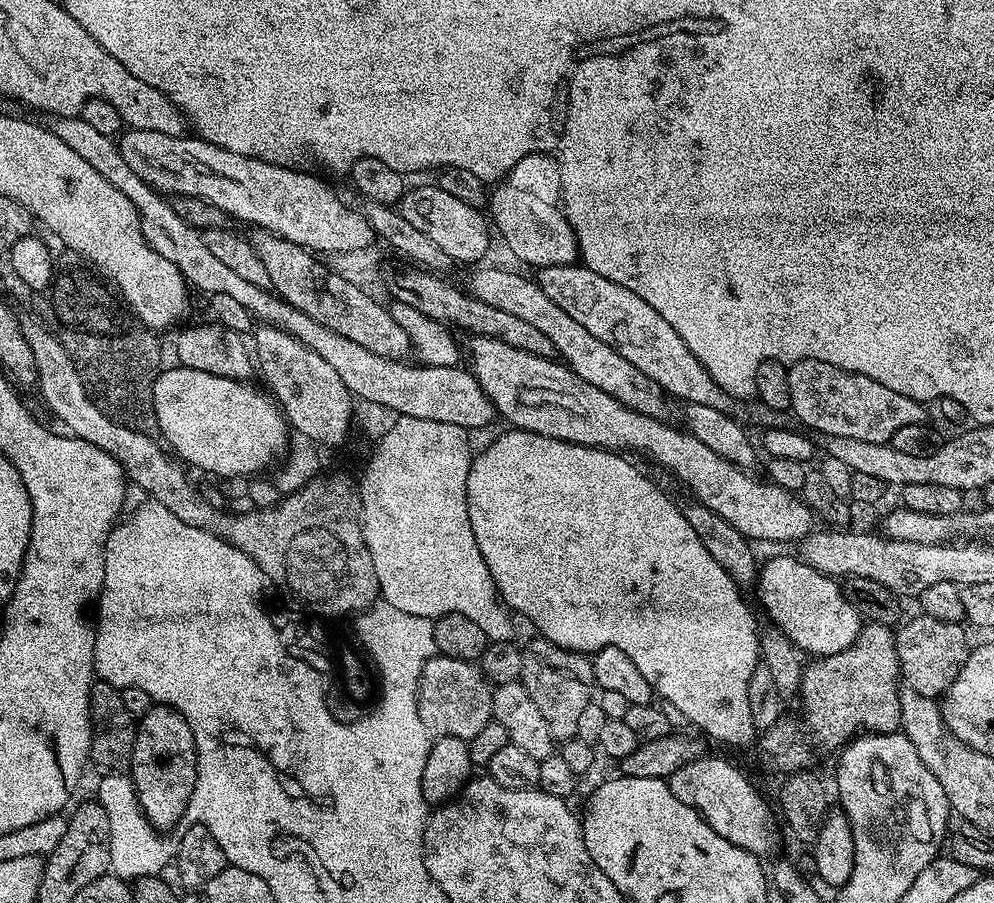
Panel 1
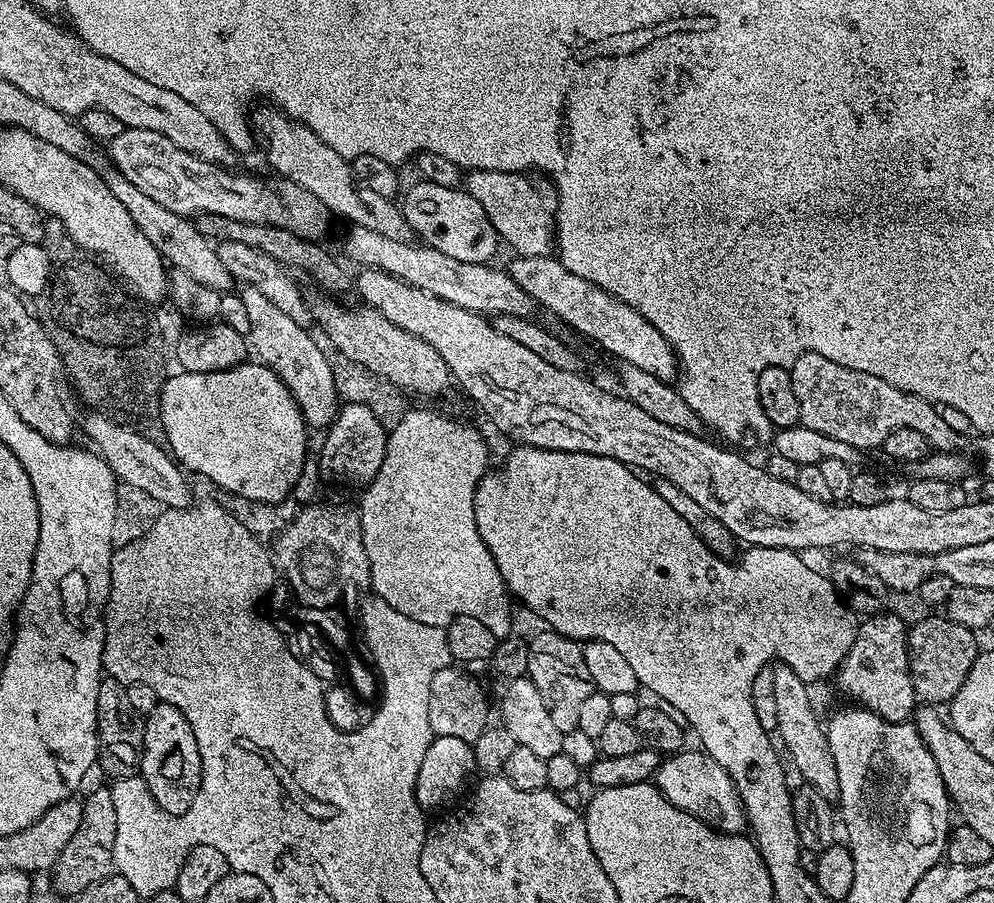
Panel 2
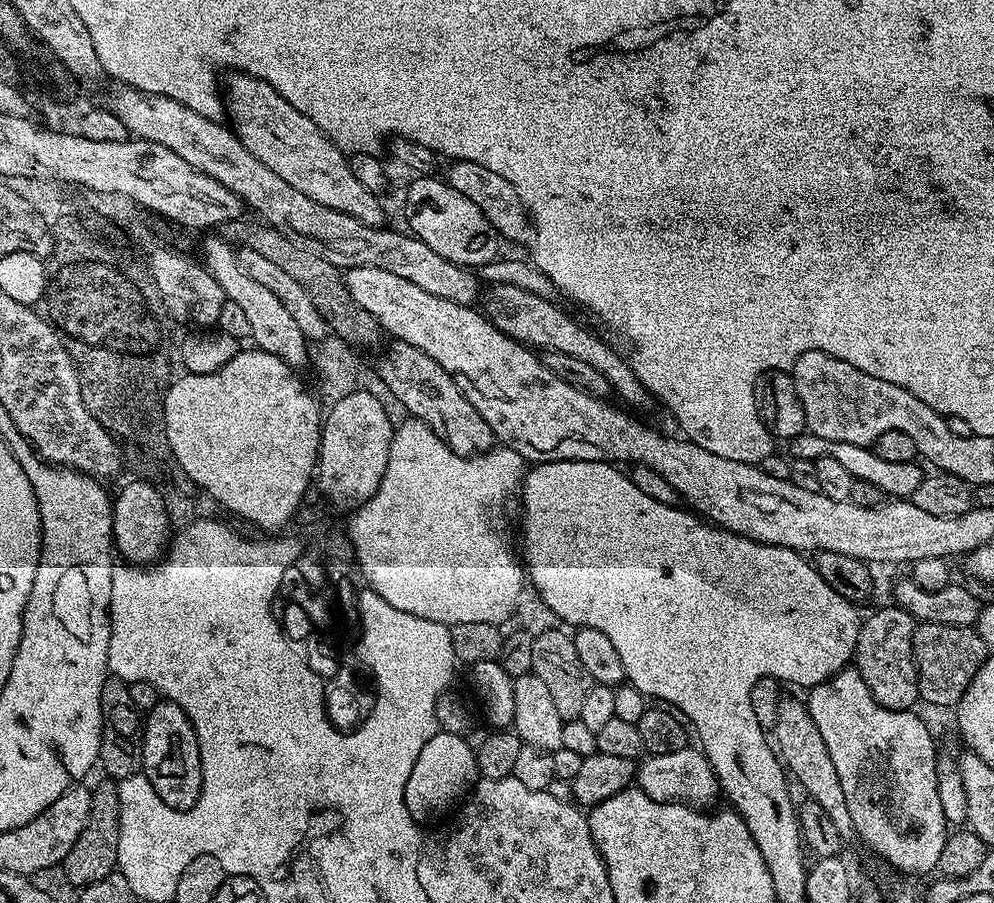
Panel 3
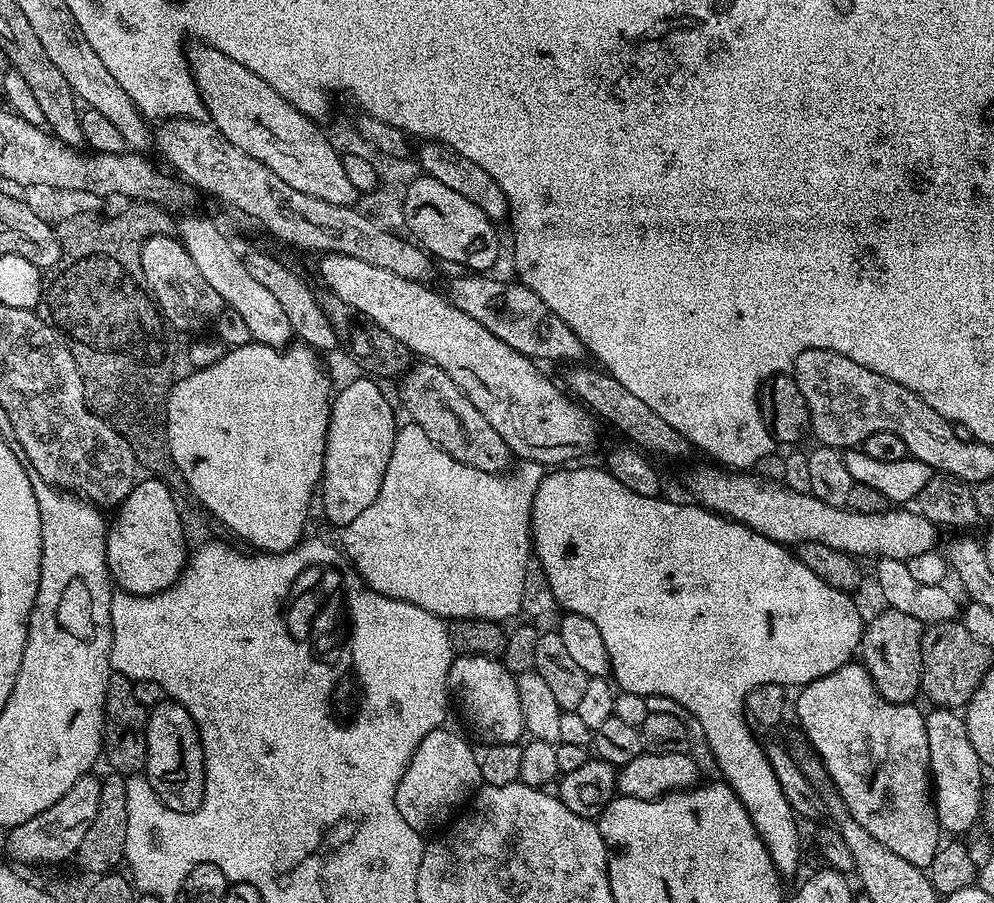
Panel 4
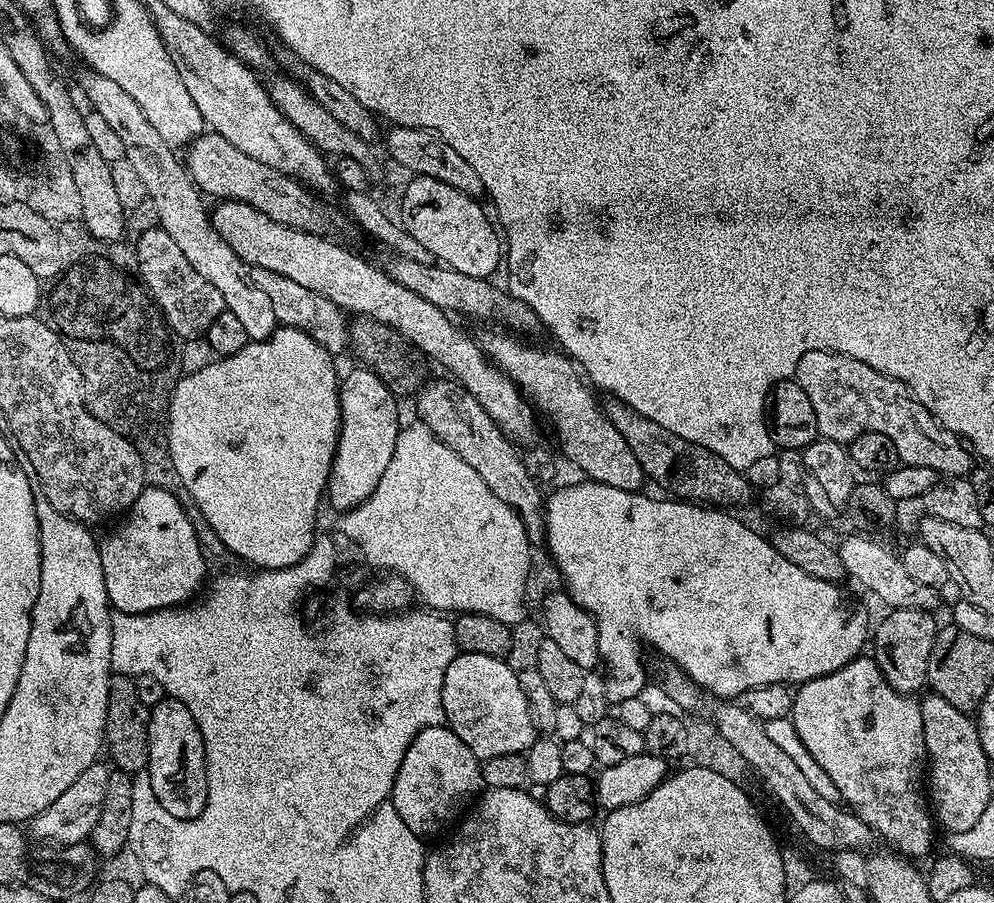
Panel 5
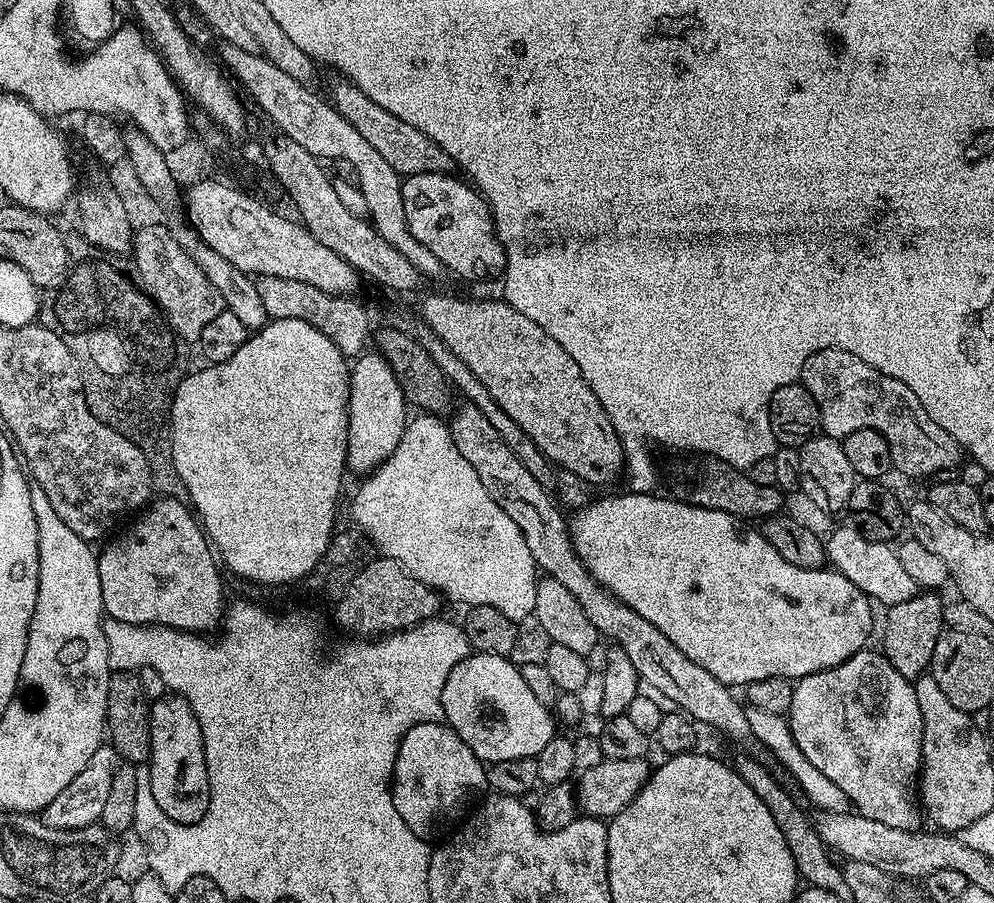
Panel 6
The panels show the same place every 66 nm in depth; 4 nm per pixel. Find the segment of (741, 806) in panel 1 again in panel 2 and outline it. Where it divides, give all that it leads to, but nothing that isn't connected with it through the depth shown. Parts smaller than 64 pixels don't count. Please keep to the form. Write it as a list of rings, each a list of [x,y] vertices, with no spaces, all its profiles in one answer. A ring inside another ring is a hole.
[[[681,750],[661,759],[654,777],[656,788],[674,807],[697,816],[717,832],[743,833],[746,828],[744,807],[726,770],[722,770],[722,766],[718,766],[718,762],[703,750],[688,751]]]

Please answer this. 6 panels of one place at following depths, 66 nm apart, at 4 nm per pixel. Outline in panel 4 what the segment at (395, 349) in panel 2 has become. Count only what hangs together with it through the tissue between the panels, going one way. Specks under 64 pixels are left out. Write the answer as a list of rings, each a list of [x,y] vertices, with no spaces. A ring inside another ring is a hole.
[[[416,362],[404,373],[399,384],[400,400],[408,411],[407,419],[426,430],[426,434],[443,452],[462,462],[465,468],[477,468],[493,474],[507,473],[508,463],[514,460],[512,452],[506,442],[502,442],[498,430],[482,418],[482,410],[466,398],[450,374],[443,372],[437,364]]]

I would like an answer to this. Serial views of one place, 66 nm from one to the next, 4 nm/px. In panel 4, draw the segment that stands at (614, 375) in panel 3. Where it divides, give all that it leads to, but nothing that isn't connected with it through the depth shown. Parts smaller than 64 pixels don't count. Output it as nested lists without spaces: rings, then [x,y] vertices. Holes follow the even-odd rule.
[[[460,274],[457,280],[452,280],[446,289],[448,301],[462,314],[470,314],[474,322],[482,322],[490,334],[494,334],[506,346],[518,350],[518,354],[528,357],[533,362],[540,360],[568,360],[564,362],[580,362],[585,359],[584,343],[578,339],[576,332],[534,294],[526,284],[513,282],[507,284],[504,280],[495,280],[492,274]]]

